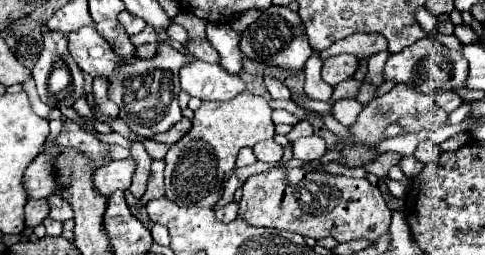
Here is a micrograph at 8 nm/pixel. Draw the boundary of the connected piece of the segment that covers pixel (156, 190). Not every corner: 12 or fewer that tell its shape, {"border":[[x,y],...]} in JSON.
{"border":[[153,161],[143,205],[165,197],[163,161]]}

